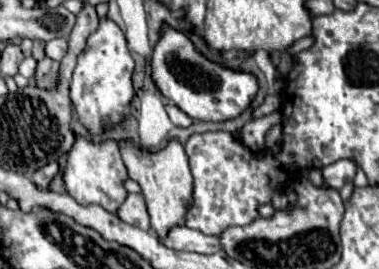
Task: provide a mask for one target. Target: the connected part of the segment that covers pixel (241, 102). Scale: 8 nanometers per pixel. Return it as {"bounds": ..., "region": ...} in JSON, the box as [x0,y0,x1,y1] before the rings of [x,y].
{"bounds":[153,27,257,121],"region":[[[163,27],[161,39],[153,51],[153,79],[159,91],[173,101],[181,111],[185,111],[191,119],[199,121],[227,121],[239,117],[257,95],[257,79],[251,73],[233,71],[219,63],[205,59],[193,43],[171,27]]]}

